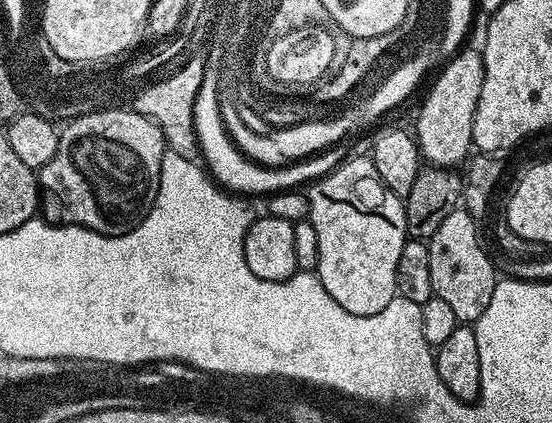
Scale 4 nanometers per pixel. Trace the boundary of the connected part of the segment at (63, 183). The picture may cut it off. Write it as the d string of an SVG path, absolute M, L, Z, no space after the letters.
M111 106L103 111L75 116L65 126L67 126L66 129L61 129L58 132L58 149L56 150L56 154L43 168L37 169L36 172L38 177L38 191L40 193L41 215L51 224L79 224L82 228L99 232L105 236L123 236L126 232L131 232L150 213L150 208L154 205L154 199L158 193L158 183L160 182L162 158L168 151L166 139L162 137L162 132L156 126L156 122L144 118L139 112L125 112L118 106Z

